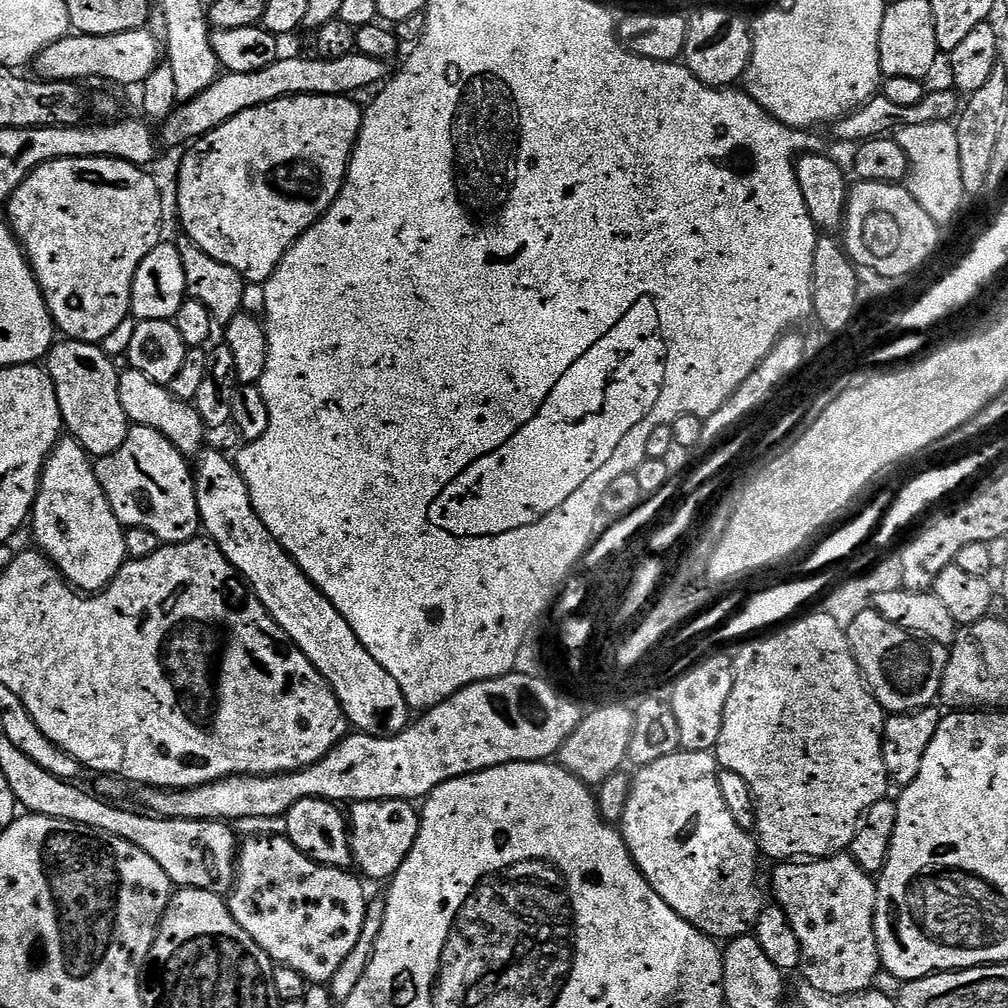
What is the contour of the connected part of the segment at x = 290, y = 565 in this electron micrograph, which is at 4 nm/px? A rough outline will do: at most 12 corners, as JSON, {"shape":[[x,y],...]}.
{"shape":[[201,451],[200,522],[314,662],[349,725],[397,736],[396,677],[266,530],[235,459]]}

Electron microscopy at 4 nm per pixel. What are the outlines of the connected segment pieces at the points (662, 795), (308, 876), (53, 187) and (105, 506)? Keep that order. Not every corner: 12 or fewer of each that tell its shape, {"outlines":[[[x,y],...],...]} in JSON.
{"outlines":[[[712,752],[632,776],[638,870],[720,942],[755,929],[758,844]],[[287,836],[239,845],[232,917],[327,985],[362,938],[355,871]],[[109,156],[34,169],[12,229],[67,339],[131,313],[164,200]],[[62,438],[44,463],[35,547],[81,593],[128,560],[93,457]]]}

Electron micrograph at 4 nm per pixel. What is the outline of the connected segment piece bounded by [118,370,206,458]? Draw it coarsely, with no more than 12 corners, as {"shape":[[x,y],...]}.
{"shape":[[120,372],[118,394],[133,425],[150,426],[182,455],[205,447],[189,401],[146,374]]}

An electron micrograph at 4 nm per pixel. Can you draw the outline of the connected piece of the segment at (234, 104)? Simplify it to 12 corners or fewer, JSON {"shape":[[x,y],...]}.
{"shape":[[287,56],[224,72],[164,121],[187,145],[287,96],[352,96],[390,76],[385,61]]}

